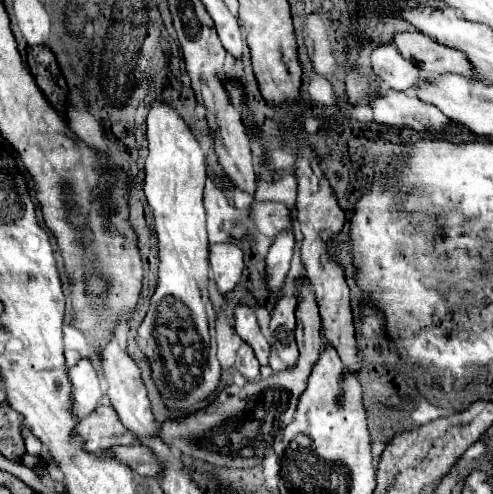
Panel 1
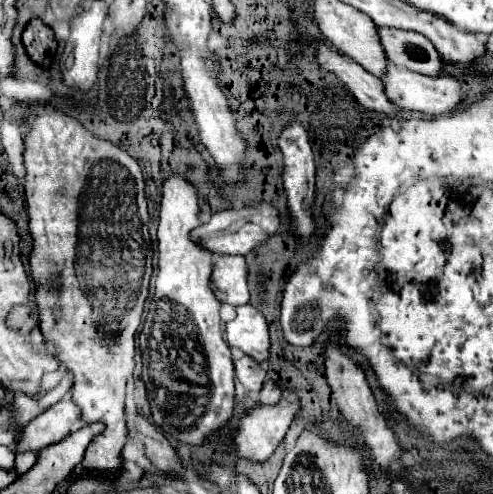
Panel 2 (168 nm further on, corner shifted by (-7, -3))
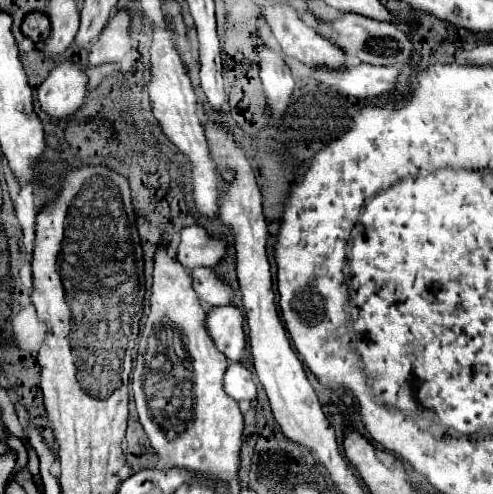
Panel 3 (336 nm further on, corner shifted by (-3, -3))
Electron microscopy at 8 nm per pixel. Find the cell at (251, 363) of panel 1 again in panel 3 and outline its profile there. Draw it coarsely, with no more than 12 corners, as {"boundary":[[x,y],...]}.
{"boundary":[[229,363],[225,391],[235,401],[253,401],[251,369]]}

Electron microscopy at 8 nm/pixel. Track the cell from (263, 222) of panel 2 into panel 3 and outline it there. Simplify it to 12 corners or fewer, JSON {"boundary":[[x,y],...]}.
{"boundary":[[199,225],[185,227],[177,261],[187,269],[215,267],[225,241]]}

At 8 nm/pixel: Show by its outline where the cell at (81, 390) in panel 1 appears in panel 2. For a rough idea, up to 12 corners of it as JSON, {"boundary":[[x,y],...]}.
{"boundary":[[63,397],[27,423],[19,449],[41,449],[79,427]]}

